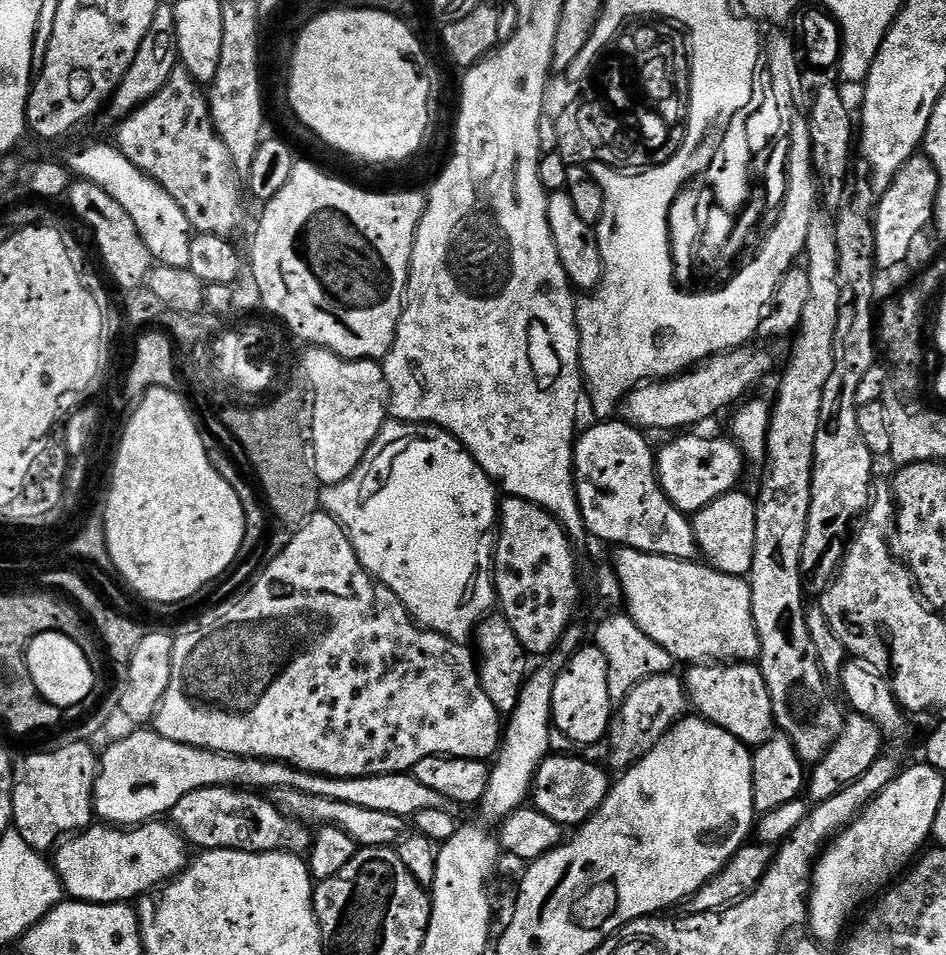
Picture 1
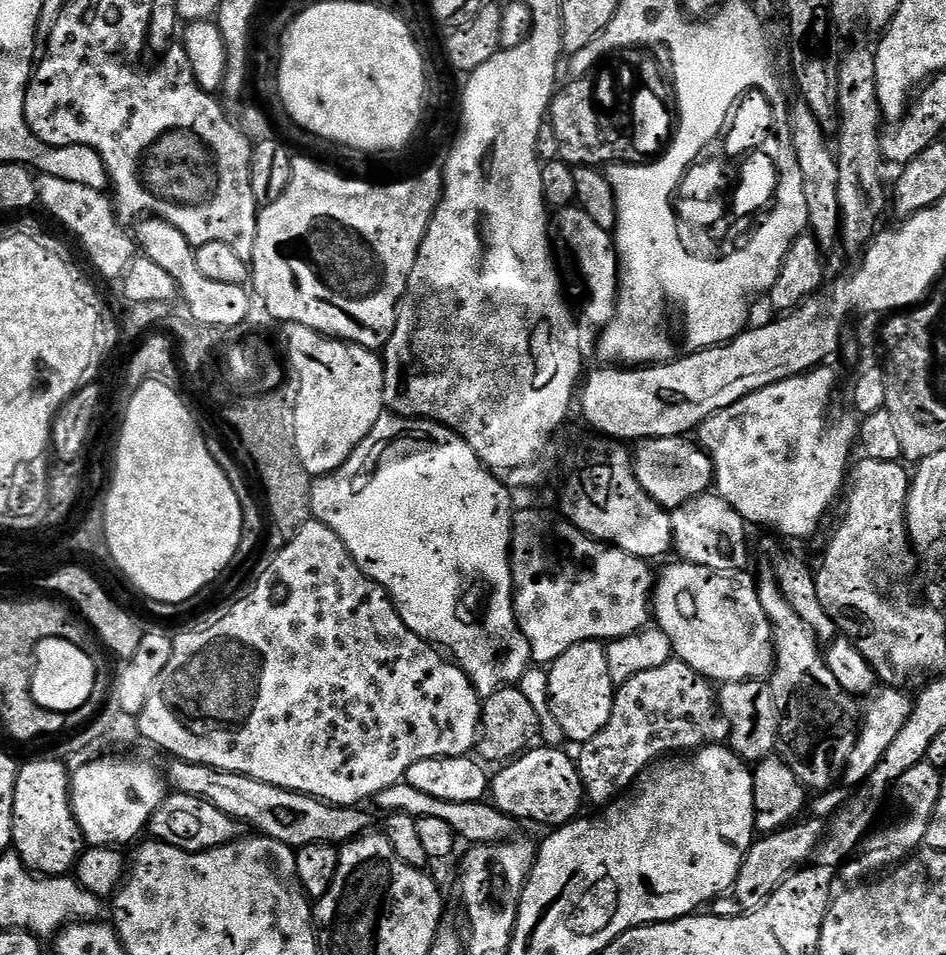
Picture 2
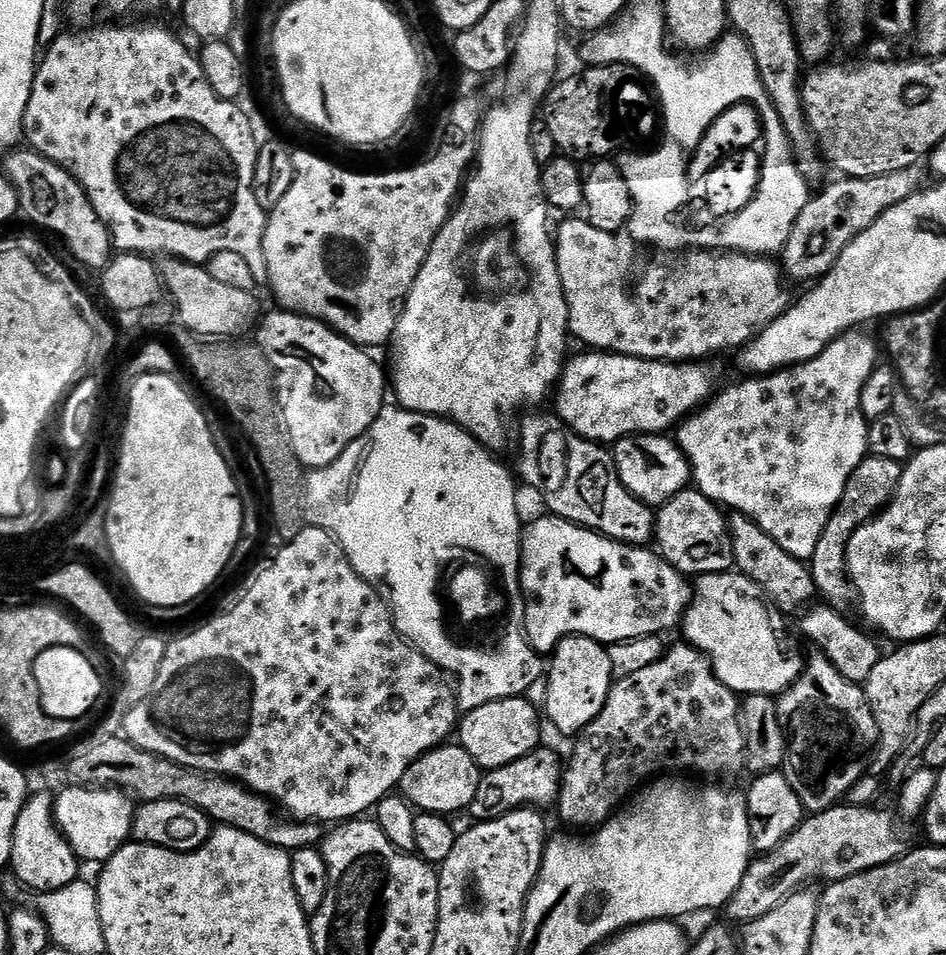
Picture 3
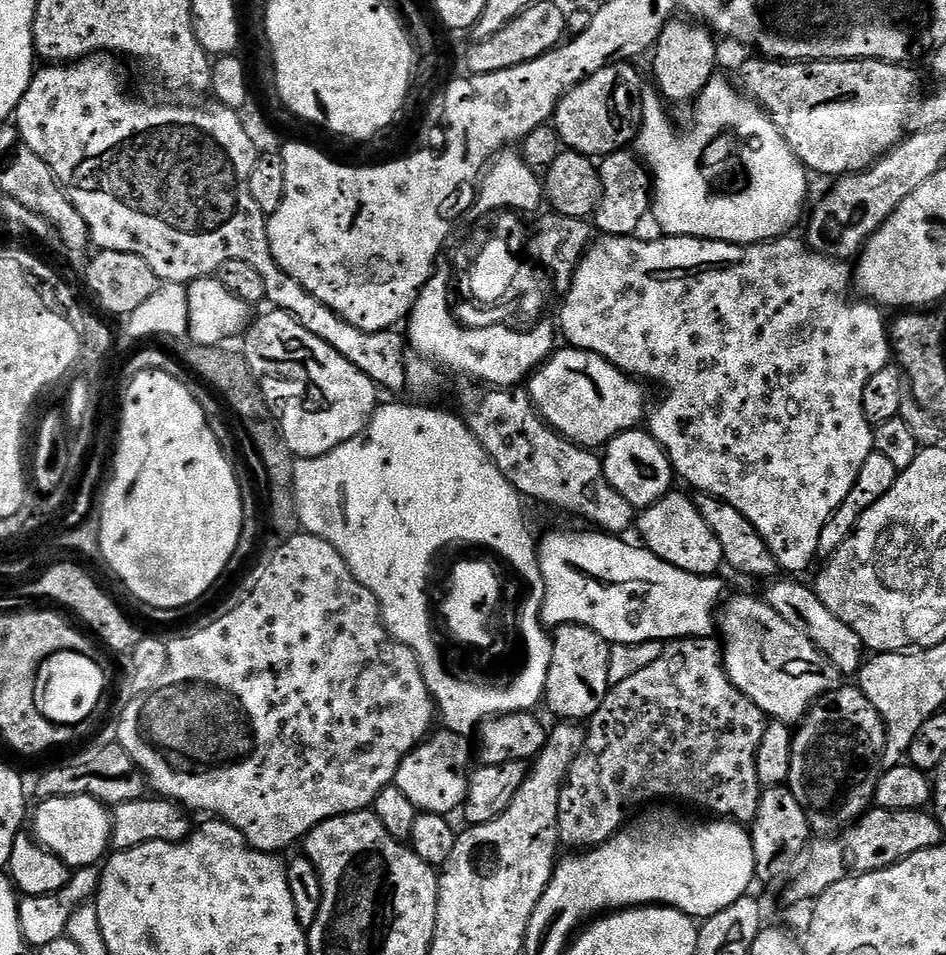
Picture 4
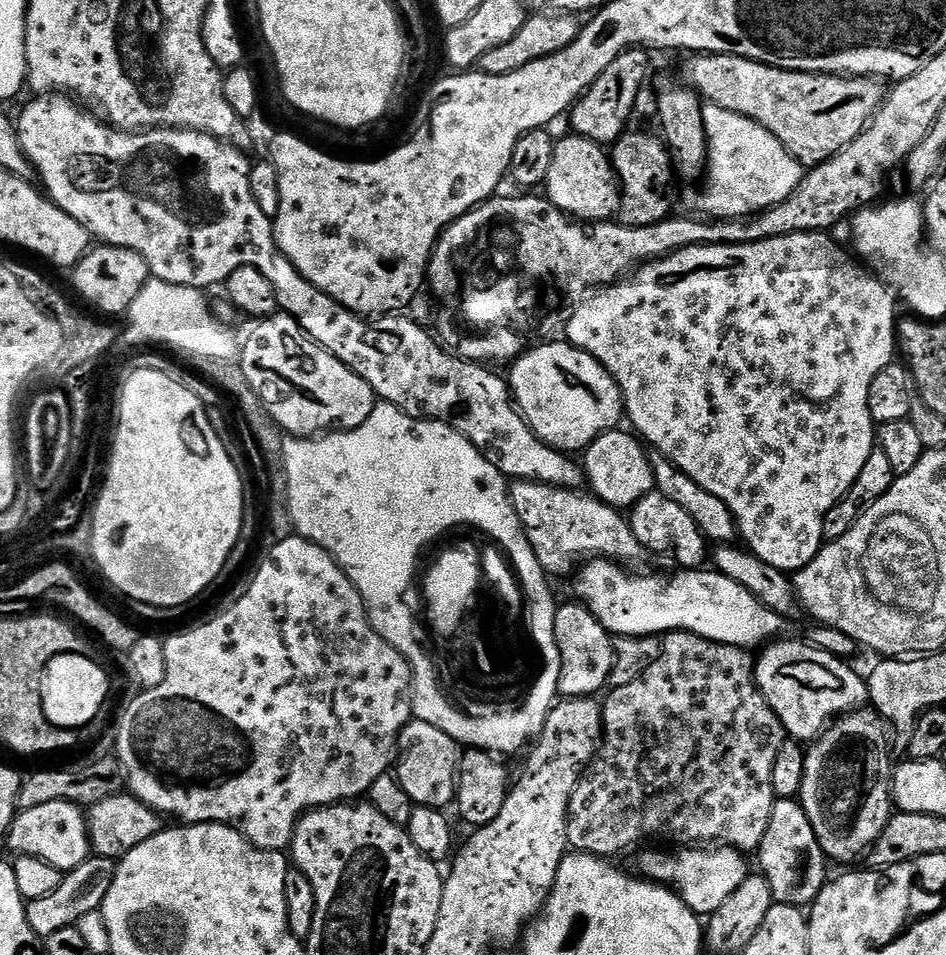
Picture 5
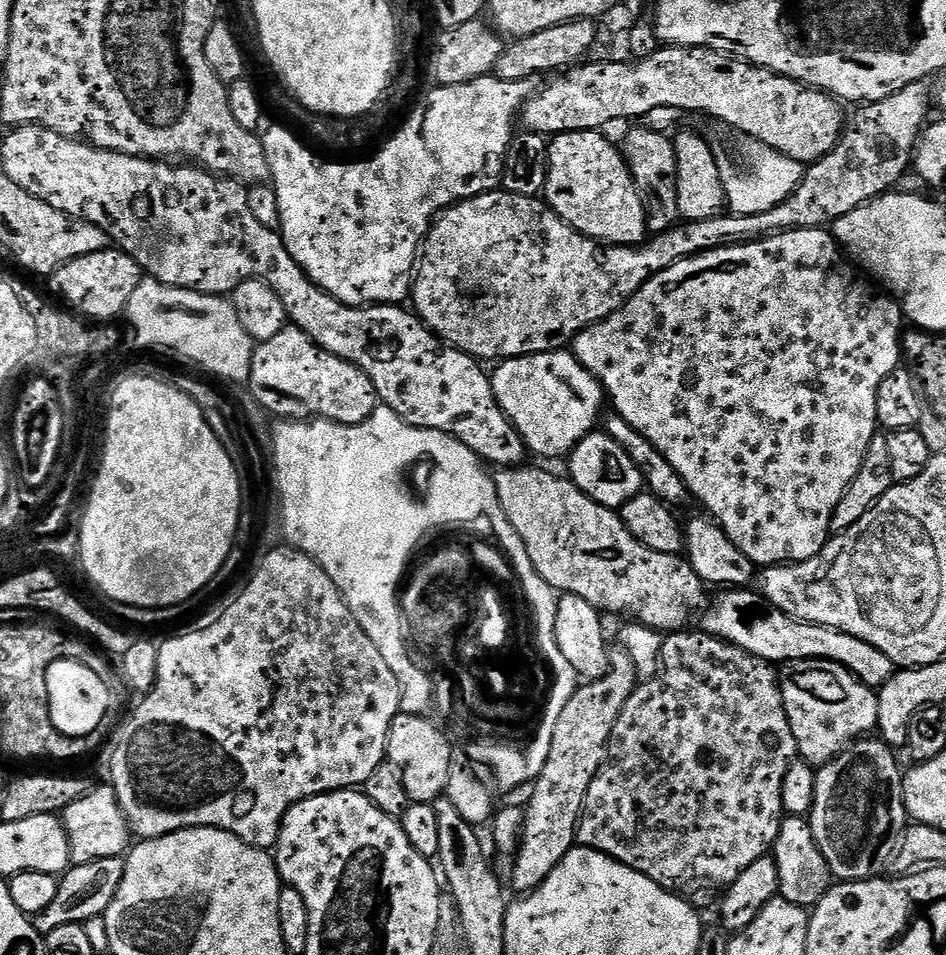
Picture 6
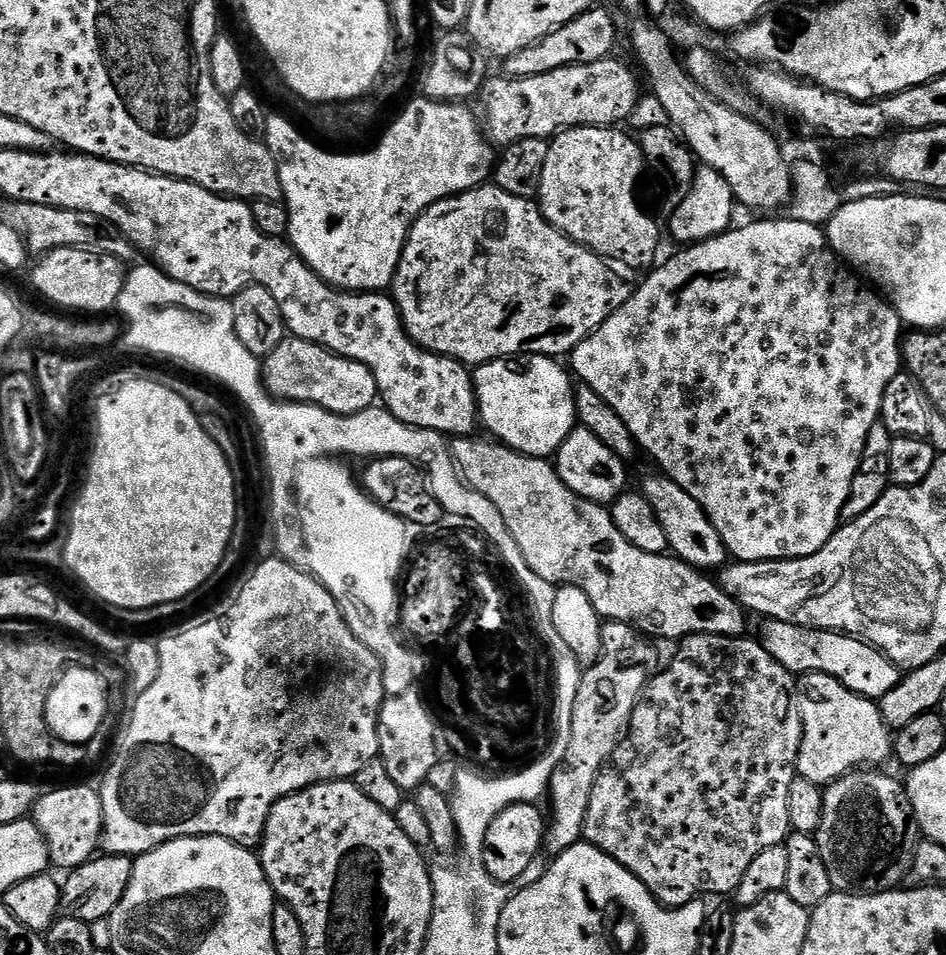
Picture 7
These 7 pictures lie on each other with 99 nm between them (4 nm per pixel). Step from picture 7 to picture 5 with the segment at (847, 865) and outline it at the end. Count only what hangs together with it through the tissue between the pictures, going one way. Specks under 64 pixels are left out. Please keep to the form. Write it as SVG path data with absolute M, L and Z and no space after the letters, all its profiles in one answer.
M875 710L849 712L828 725L824 733L807 745L802 770L802 790L798 797L814 826L814 834L829 861L848 864L855 856L863 857L886 830L888 820L894 814L892 803L892 773L894 760L890 755L890 732L886 721Z

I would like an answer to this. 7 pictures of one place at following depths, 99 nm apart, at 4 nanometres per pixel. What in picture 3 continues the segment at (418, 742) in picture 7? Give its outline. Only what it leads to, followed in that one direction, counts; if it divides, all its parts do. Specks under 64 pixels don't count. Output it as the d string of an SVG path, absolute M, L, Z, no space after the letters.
M448 742L418 757L406 770L406 774L402 774L398 788L413 809L453 814L452 812L464 812L470 808L478 793L481 777L482 769L474 758L459 743Z

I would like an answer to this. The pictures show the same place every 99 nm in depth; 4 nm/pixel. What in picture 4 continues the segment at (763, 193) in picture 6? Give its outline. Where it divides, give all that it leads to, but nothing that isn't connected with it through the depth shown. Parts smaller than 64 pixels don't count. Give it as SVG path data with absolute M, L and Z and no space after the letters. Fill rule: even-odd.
M714 78L701 90L694 104L696 125L689 136L679 136L676 133L676 128L668 117L669 109L659 92L649 90L643 93L642 123L636 133L634 151L644 161L654 181L651 215L654 220L656 216L656 224L664 236L697 236L699 240L721 240L727 244L763 244L789 235L793 231L791 228L800 220L800 211L803 210L804 199L808 196L808 169L794 154L794 150L790 150L786 138L767 112L756 101L748 99L743 92L729 84L720 78ZM727 128L744 139L744 153L740 158L738 156L738 160L743 165L748 185L741 193L718 197L710 188L702 161L709 151L709 145L716 142Z

